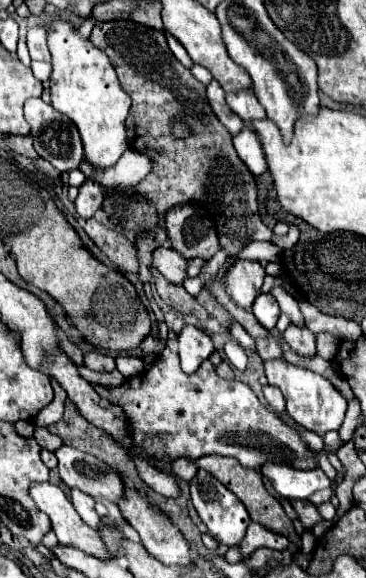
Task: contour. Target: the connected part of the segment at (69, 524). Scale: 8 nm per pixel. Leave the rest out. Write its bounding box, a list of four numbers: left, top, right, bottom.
[30,481,110,559]

